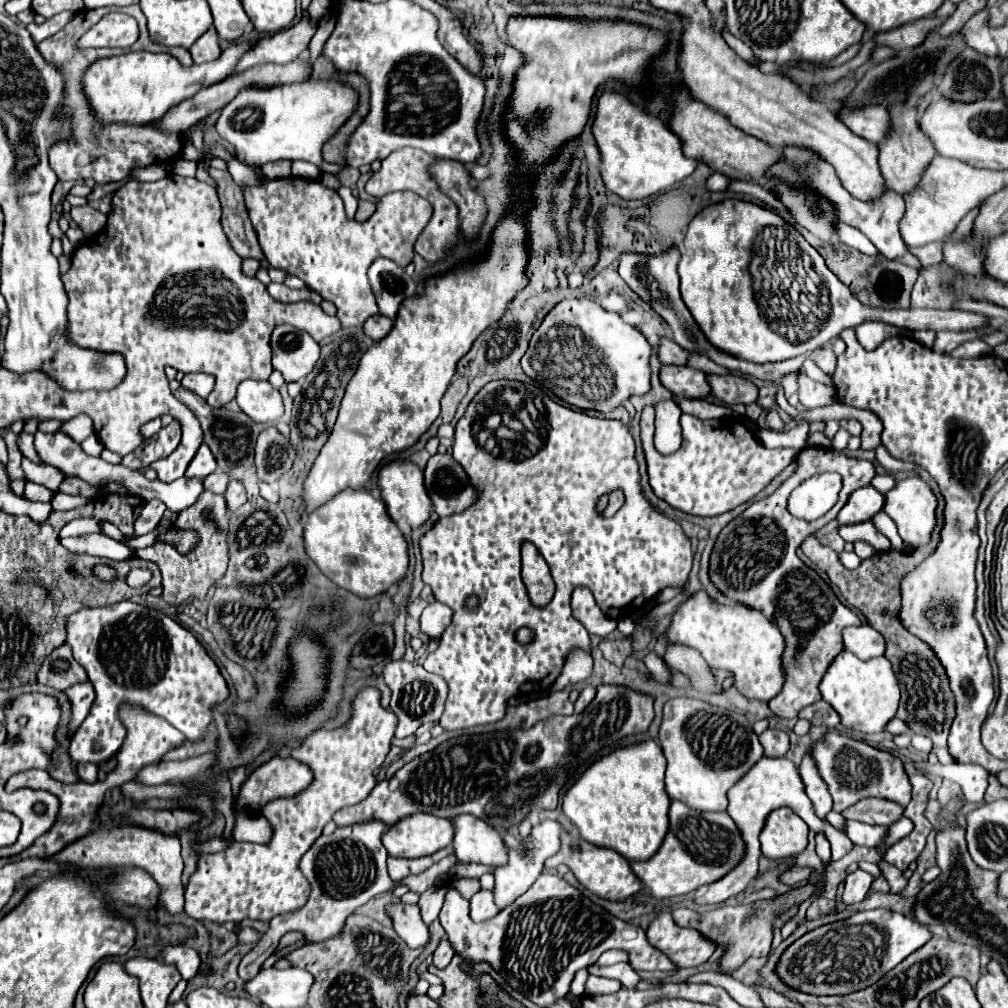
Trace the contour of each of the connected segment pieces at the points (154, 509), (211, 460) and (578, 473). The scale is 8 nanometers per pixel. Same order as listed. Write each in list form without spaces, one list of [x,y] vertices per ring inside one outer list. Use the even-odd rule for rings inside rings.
[[[148,500],[144,504],[144,508],[140,510],[136,522],[134,522],[134,532],[130,536],[126,536],[126,540],[132,540],[132,538],[138,538],[142,534],[148,534],[150,530],[154,530],[162,518],[162,512],[166,510],[166,506],[162,502],[156,502],[156,500]]]
[[[202,444],[194,456],[194,460],[188,466],[188,474],[190,478],[206,478],[208,474],[212,474],[216,470],[216,458],[210,452],[210,448],[206,444]]]
[[[496,380],[496,382],[488,382],[476,396],[474,400],[468,404],[466,408],[466,414],[458,420],[456,424],[456,460],[460,462],[460,466],[466,470],[472,486],[476,488],[476,502],[472,506],[468,506],[466,510],[462,510],[460,514],[450,514],[446,518],[440,518],[422,538],[420,538],[420,554],[422,554],[422,564],[424,564],[424,570],[422,570],[422,580],[424,584],[428,584],[432,588],[432,594],[438,602],[450,606],[454,610],[454,618],[450,622],[450,626],[446,628],[446,632],[442,634],[440,638],[440,644],[438,648],[428,654],[428,658],[424,660],[424,668],[428,672],[434,672],[434,674],[440,674],[446,682],[448,682],[448,700],[446,700],[446,708],[444,708],[444,714],[440,718],[440,726],[444,730],[462,730],[462,728],[472,728],[472,726],[478,726],[478,724],[494,724],[498,720],[504,718],[504,712],[508,708],[508,700],[514,698],[514,696],[530,696],[530,694],[546,694],[548,688],[554,684],[554,680],[560,676],[562,672],[562,666],[566,662],[566,656],[580,648],[584,652],[590,652],[590,636],[586,632],[586,628],[582,626],[582,622],[578,622],[574,616],[570,616],[570,594],[576,586],[588,586],[596,598],[596,604],[600,606],[600,610],[612,618],[612,620],[622,620],[622,618],[628,618],[634,610],[642,610],[644,604],[648,604],[650,598],[654,598],[654,594],[666,586],[684,586],[686,580],[688,580],[688,574],[692,570],[692,560],[694,560],[694,554],[692,554],[692,546],[690,546],[690,538],[684,534],[682,526],[668,518],[666,514],[662,514],[660,510],[656,510],[648,498],[644,498],[642,494],[642,486],[640,486],[640,472],[638,472],[638,462],[634,458],[634,438],[632,438],[632,432],[626,424],[622,424],[620,420],[608,420],[608,418],[596,418],[596,416],[588,416],[586,412],[582,410],[572,410],[568,406],[562,406],[558,402],[554,402],[544,390],[536,388],[536,386],[528,386],[528,384],[522,384],[522,382],[514,382],[514,380]],[[500,410],[500,416],[502,416],[502,424],[500,424],[500,430],[496,430],[496,424],[486,424],[486,418]],[[616,488],[622,488],[624,490],[624,506],[616,512],[616,516],[612,518],[604,518],[604,516],[598,516],[596,512],[596,498],[606,494],[606,492],[612,492]],[[524,540],[530,540],[532,544],[536,544],[538,552],[544,556],[544,560],[548,562],[550,570],[552,570],[552,578],[556,582],[556,592],[554,592],[554,598],[548,602],[548,606],[544,608],[538,608],[538,606],[532,606],[530,598],[528,596],[526,587],[522,580],[520,580],[520,544]],[[470,594],[476,594],[480,598],[480,604],[478,608],[474,610],[466,610],[464,608],[464,598],[470,596]],[[520,628],[530,628],[534,630],[534,638],[532,642],[528,644],[520,644],[516,642],[516,632]]]

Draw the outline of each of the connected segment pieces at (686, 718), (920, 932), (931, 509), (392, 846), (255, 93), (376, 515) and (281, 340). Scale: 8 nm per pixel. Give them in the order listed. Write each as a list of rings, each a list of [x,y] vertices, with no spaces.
[[[674,698],[664,706],[660,744],[668,760],[666,792],[698,812],[724,812],[726,792],[764,756],[746,716],[694,698]]]
[[[864,910],[846,920],[814,928],[794,940],[778,960],[778,978],[800,992],[814,996],[844,996],[878,982],[908,954],[928,942],[930,932],[916,920],[892,910]]]
[[[910,476],[902,482],[896,482],[896,486],[886,494],[886,504],[884,504],[884,512],[896,522],[898,534],[912,548],[920,548],[920,546],[926,546],[930,542],[932,530],[936,526],[936,508],[938,508],[936,494],[918,476]]]
[[[414,814],[404,822],[396,822],[392,830],[386,830],[382,842],[390,856],[396,858],[420,858],[450,846],[454,840],[452,820],[444,820],[432,814]]]
[[[296,82],[290,86],[246,86],[224,106],[216,132],[234,148],[236,160],[262,166],[274,160],[308,160],[323,172],[339,173],[344,168],[322,162],[322,144],[348,120],[358,102],[358,94],[340,82]]]
[[[348,488],[312,510],[304,526],[304,548],[324,576],[360,598],[386,592],[408,568],[408,546],[400,528],[392,522],[386,504],[368,490]]]
[[[280,324],[272,332],[272,354],[272,366],[286,382],[296,382],[314,368],[320,356],[320,346],[308,332]]]

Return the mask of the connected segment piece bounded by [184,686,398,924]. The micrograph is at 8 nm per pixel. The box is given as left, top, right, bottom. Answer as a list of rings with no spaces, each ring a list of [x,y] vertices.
[[[362,688],[356,698],[352,700],[352,716],[350,720],[334,730],[316,730],[312,732],[298,748],[282,746],[278,756],[280,758],[294,758],[298,762],[304,762],[312,770],[312,782],[306,790],[298,792],[296,796],[286,798],[274,798],[272,802],[266,802],[258,814],[264,816],[270,822],[272,828],[272,840],[268,844],[252,844],[252,842],[234,842],[228,850],[218,854],[202,854],[198,858],[196,870],[192,872],[186,892],[184,892],[184,912],[194,920],[224,924],[224,922],[242,922],[242,920],[270,920],[276,914],[286,914],[300,910],[308,902],[310,894],[310,882],[302,876],[298,868],[298,860],[302,854],[320,838],[322,828],[332,820],[334,812],[338,812],[344,806],[354,806],[362,802],[372,788],[376,786],[376,770],[384,764],[390,742],[398,724],[398,718],[394,712],[388,712],[380,704],[380,690],[378,688]]]

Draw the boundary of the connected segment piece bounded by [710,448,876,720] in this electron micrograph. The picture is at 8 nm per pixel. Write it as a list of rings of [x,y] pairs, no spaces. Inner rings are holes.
[[[804,448],[798,454],[796,464],[798,470],[786,482],[782,482],[782,486],[772,496],[754,502],[752,508],[746,508],[720,532],[710,556],[712,582],[728,598],[762,610],[770,620],[776,622],[776,626],[780,626],[782,634],[790,642],[790,648],[784,654],[784,666],[788,666],[788,682],[784,684],[784,690],[770,700],[772,712],[784,720],[796,718],[802,708],[822,700],[818,686],[832,660],[838,656],[838,652],[844,650],[842,630],[846,626],[860,624],[860,618],[850,608],[846,608],[836,598],[832,588],[798,558],[796,550],[810,534],[836,518],[836,514],[848,502],[854,490],[870,486],[872,478],[876,476],[872,462],[850,458],[842,452],[828,448]],[[820,472],[838,472],[842,476],[844,486],[838,506],[834,506],[832,512],[814,522],[794,518],[786,510],[790,492],[806,478]]]

